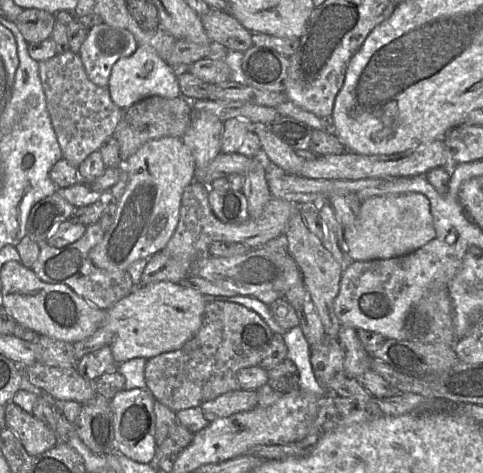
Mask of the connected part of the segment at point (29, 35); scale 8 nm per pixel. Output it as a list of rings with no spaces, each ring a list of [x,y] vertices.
[[[28,8],[23,10],[16,24],[25,40],[30,44],[51,38],[56,21],[55,14],[44,10]]]

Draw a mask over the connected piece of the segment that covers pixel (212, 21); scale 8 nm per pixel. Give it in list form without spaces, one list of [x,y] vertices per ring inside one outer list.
[[[210,8],[205,14],[199,16],[212,42],[237,52],[245,52],[253,46],[252,33],[229,12]]]

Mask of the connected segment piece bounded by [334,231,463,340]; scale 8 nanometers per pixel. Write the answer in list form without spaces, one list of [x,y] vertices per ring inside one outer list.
[[[450,231],[446,240],[434,238],[419,249],[399,257],[369,261],[353,261],[341,274],[340,289],[334,300],[334,312],[341,326],[381,334],[386,339],[405,340],[405,319],[411,309],[434,286],[447,286],[461,269],[463,260],[455,250],[457,235]]]

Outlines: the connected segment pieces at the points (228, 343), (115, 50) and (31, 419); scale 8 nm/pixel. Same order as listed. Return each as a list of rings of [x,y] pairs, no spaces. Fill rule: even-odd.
[[[208,301],[197,334],[182,348],[162,353],[147,360],[146,389],[155,400],[173,412],[200,407],[230,391],[240,390],[238,372],[259,366],[264,358],[273,332],[255,312],[236,303]]]
[[[104,22],[89,29],[79,55],[88,78],[97,86],[107,87],[114,64],[131,56],[138,44],[128,30]]]
[[[15,403],[6,404],[5,419],[30,455],[42,454],[58,444],[55,433],[44,422]]]

